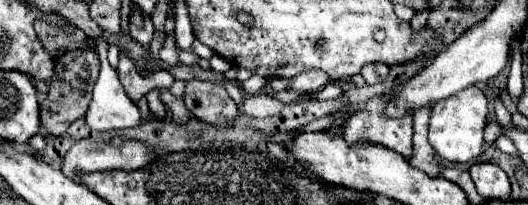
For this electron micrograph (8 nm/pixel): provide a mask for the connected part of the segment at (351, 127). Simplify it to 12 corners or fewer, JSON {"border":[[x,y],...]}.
{"border":[[390,93],[344,125],[348,145],[374,143],[408,159],[412,115],[384,119]]}

